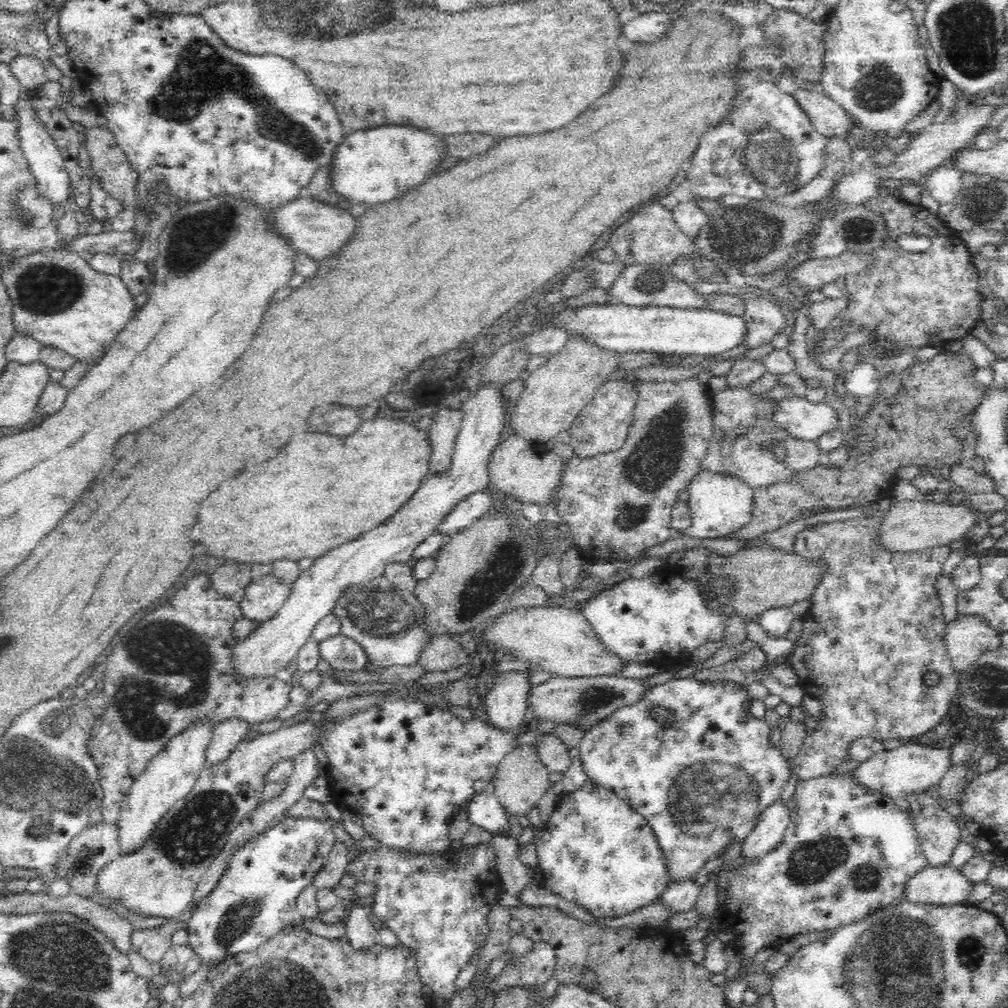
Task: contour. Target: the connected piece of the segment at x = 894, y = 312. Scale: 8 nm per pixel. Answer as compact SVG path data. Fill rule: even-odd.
M884 183L877 188L877 193L873 196L869 206L875 212L880 212L888 221L888 232L886 232L886 242L880 248L874 249L874 262L860 274L848 276L841 281L848 306L838 314L832 323L819 333L816 350L811 351L813 356L820 359L828 354L830 348L839 347L846 333L840 329L842 326L851 326L853 330L866 330L870 332L870 346L872 348L882 348L882 353L876 357L900 356L908 349L915 349L925 346L941 346L945 342L954 339L962 339L969 334L974 326L981 321L982 300L985 296L978 291L980 284L980 274L976 266L972 263L973 254L970 253L966 242L960 237L958 231L951 229L945 221L941 221L937 214L925 211L922 205L908 204L903 202L900 196L894 196L892 187ZM901 234L911 234L914 236L926 236L930 238L931 246L927 251L912 252L902 249L898 245L898 238Z

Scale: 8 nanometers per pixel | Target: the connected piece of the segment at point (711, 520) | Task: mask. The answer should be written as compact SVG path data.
M699 473L688 486L687 505L692 509L692 526L686 532L674 530L672 538L718 538L728 539L752 522L752 512L756 508L754 492L740 479L711 473Z

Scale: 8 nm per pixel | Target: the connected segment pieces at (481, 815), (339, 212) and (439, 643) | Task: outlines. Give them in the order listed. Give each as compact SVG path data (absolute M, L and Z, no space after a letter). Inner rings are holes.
M496 776L488 782L482 793L476 794L470 801L467 809L468 822L483 826L493 834L520 838L516 820L500 803L493 780L496 780Z
M302 195L276 208L275 214L272 214L272 222L276 230L280 231L284 237L291 239L292 245L296 246L298 252L302 251L322 261L340 252L344 244L351 240L360 217L352 216L343 207L333 206L331 203L323 203L320 199Z
M436 634L432 642L424 650L418 663L426 665L428 672L451 671L466 664L470 660L470 652L462 648L454 640L453 634Z

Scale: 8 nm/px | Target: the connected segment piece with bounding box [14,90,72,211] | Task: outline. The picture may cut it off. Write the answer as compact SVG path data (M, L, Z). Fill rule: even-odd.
M24 90L20 96L20 102L14 105L17 114L16 121L20 123L20 144L24 155L30 163L30 170L37 178L36 190L44 197L54 208L62 210L70 209L71 178L66 170L64 157L60 154L57 146L49 137L49 134L42 128L42 125L34 118L33 108L29 105L31 92Z

